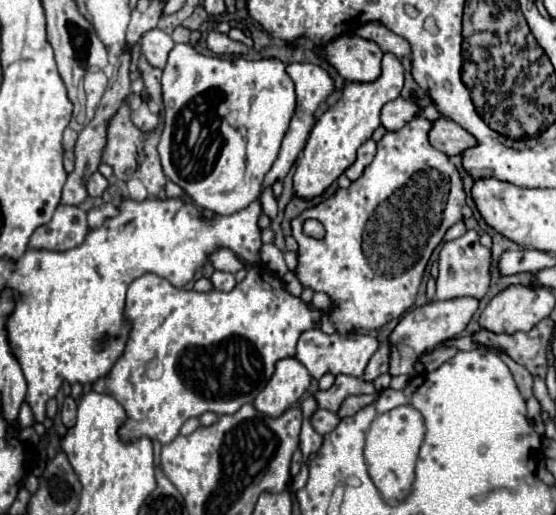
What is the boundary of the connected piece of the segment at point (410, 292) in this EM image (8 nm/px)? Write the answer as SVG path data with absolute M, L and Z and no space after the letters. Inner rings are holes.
M415 117L399 131L385 133L381 141L377 141L375 159L365 167L363 175L349 185L349 189L339 187L331 197L327 197L319 205L313 205L311 209L301 211L291 221L291 235L299 245L299 263L295 275L303 287L325 291L335 301L337 307L331 311L329 321L335 325L335 331L339 335L347 335L359 329L379 329L391 319L401 317L415 301L423 271L433 249L443 241L447 229L463 219L463 183L449 157L431 147L427 139L429 129L431 121ZM309 217L325 225L325 239L311 239L301 231L303 221Z

